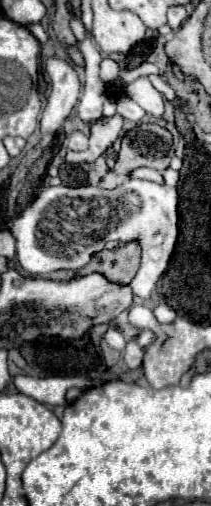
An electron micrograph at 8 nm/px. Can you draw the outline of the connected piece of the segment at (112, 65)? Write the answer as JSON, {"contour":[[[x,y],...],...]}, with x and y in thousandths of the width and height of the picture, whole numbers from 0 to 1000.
{"contour":[[[498,111],[498,115],[479,119],[479,158],[488,158],[498,166],[545,162],[545,158],[564,154],[564,142],[573,142],[573,126],[564,126],[564,123],[526,119],[517,111]]]}

